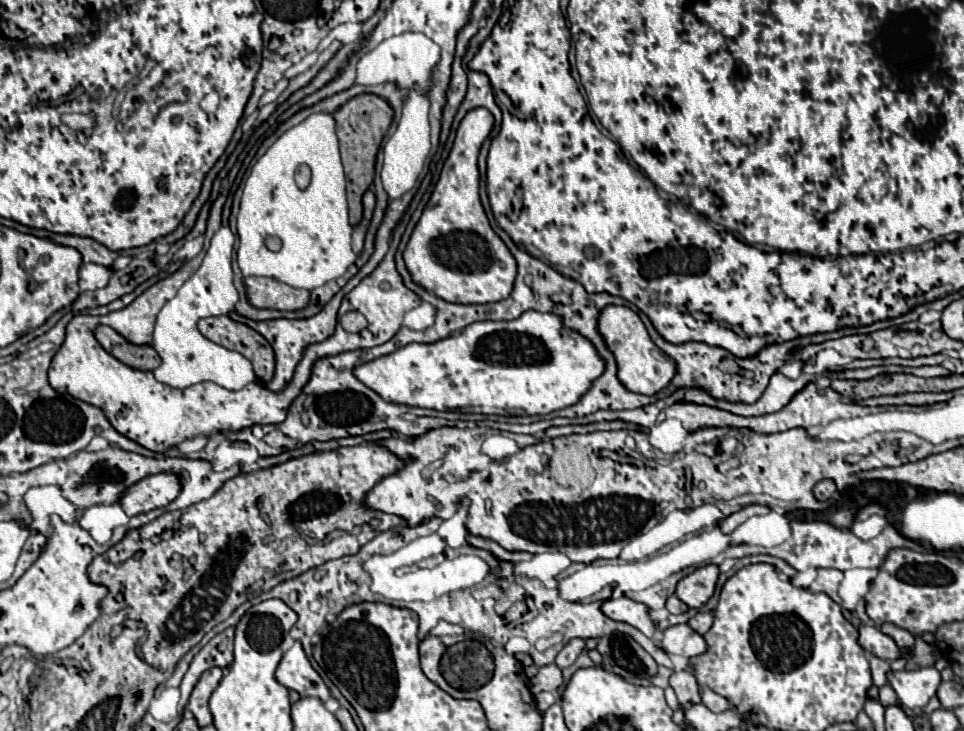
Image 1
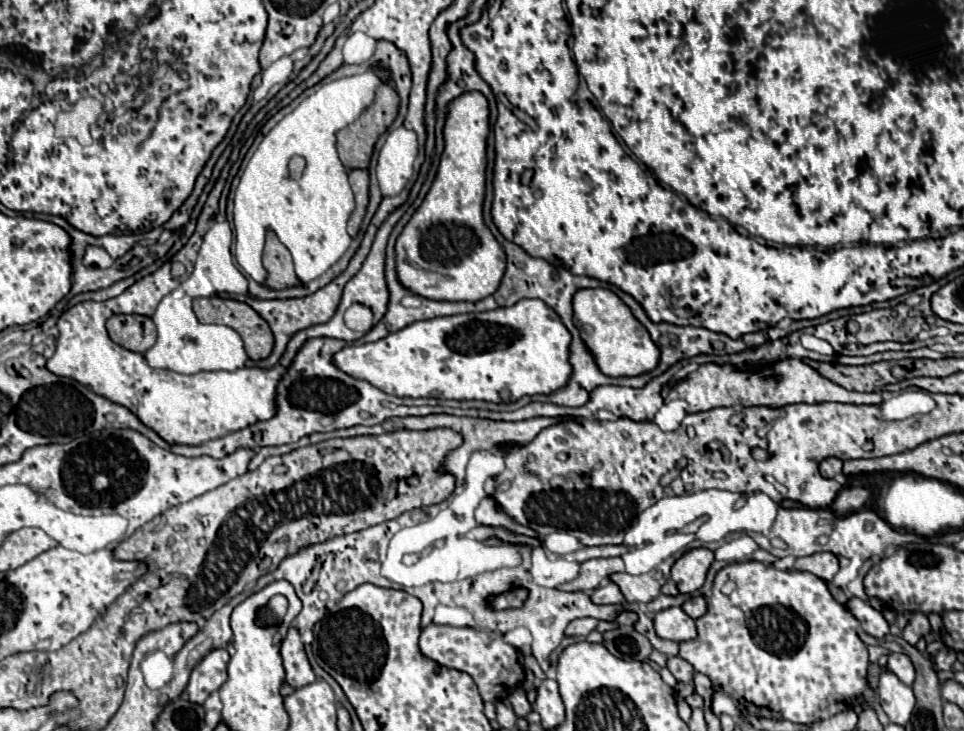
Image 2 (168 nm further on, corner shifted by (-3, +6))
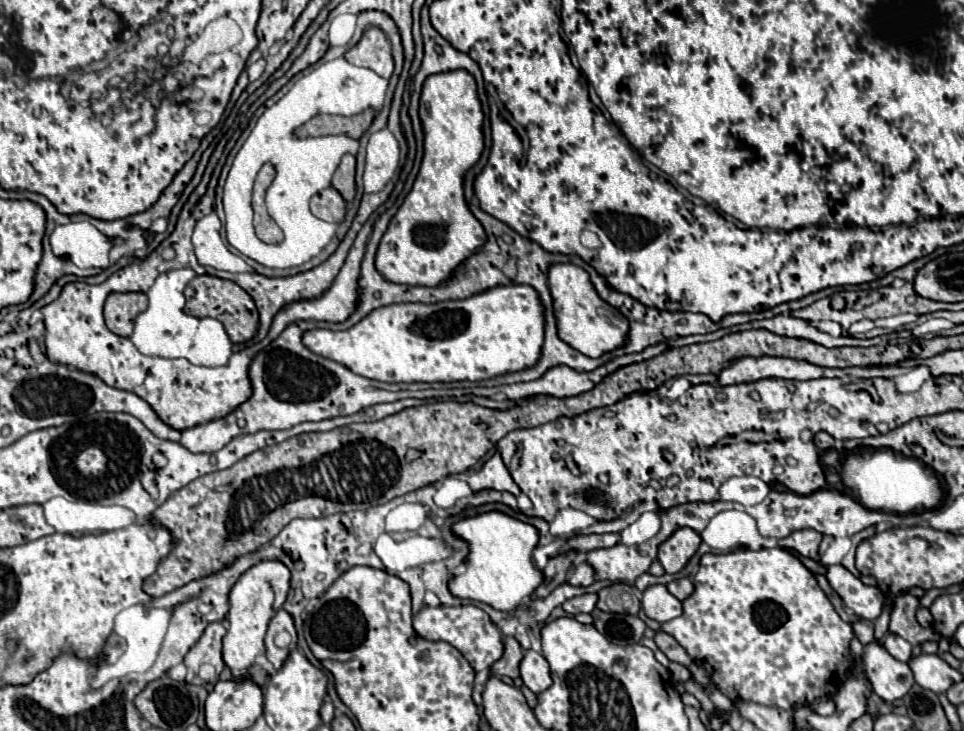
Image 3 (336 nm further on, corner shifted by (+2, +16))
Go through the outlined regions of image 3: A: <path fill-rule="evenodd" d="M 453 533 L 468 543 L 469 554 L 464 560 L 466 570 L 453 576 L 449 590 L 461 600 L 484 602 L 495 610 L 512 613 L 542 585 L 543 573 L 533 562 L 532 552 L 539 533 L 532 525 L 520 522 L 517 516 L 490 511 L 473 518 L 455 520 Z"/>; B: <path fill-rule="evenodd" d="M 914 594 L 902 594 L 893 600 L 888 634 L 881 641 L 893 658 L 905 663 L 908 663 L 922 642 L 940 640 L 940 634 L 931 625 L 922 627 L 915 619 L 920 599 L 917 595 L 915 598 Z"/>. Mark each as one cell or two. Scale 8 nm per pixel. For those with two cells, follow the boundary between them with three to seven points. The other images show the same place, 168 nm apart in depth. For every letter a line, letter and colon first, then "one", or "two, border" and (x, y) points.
A: one
B: two, border (888, 634), (894, 633), (903, 637), (915, 649)

